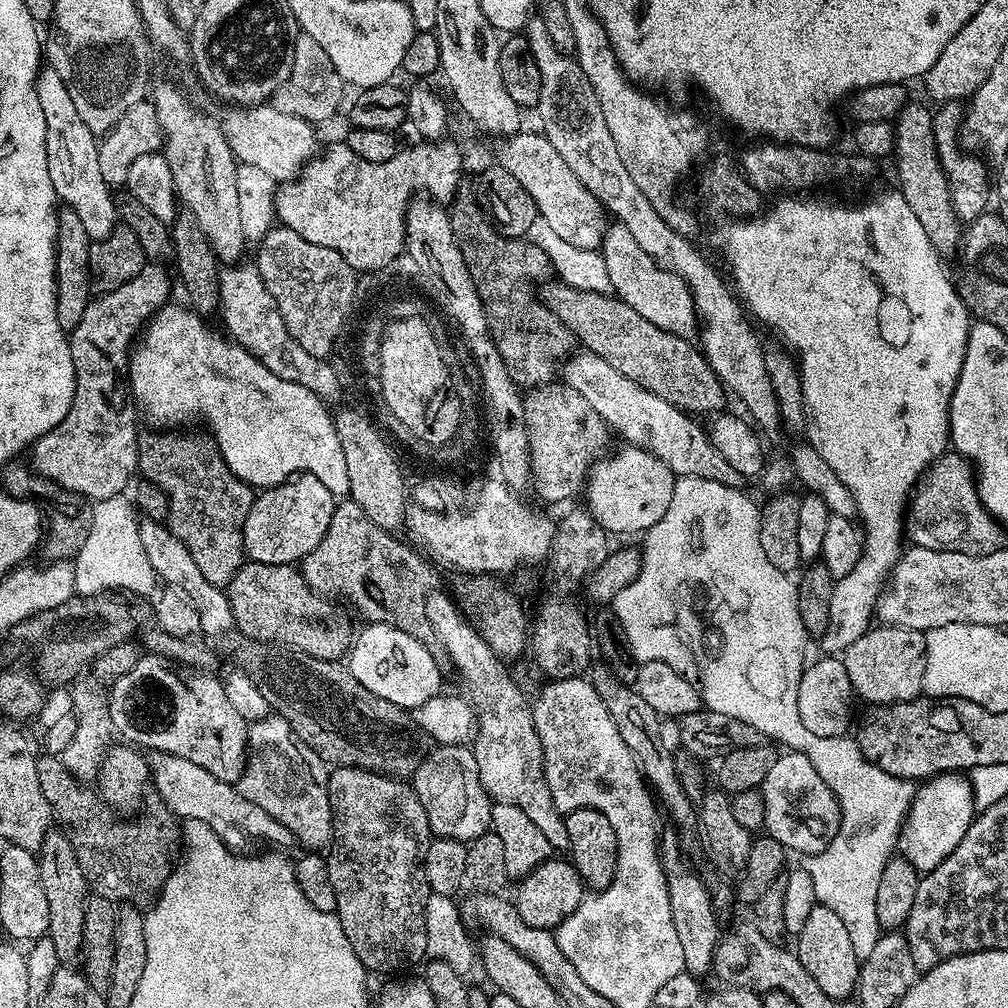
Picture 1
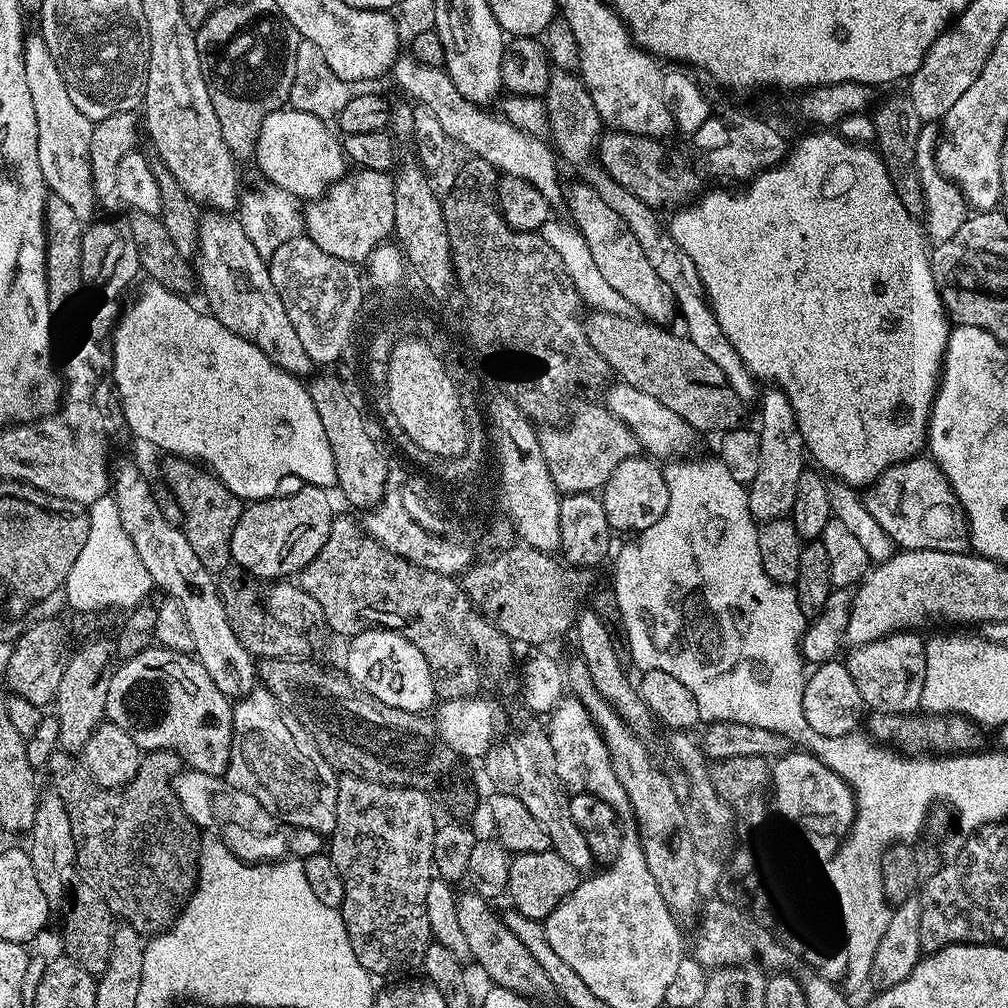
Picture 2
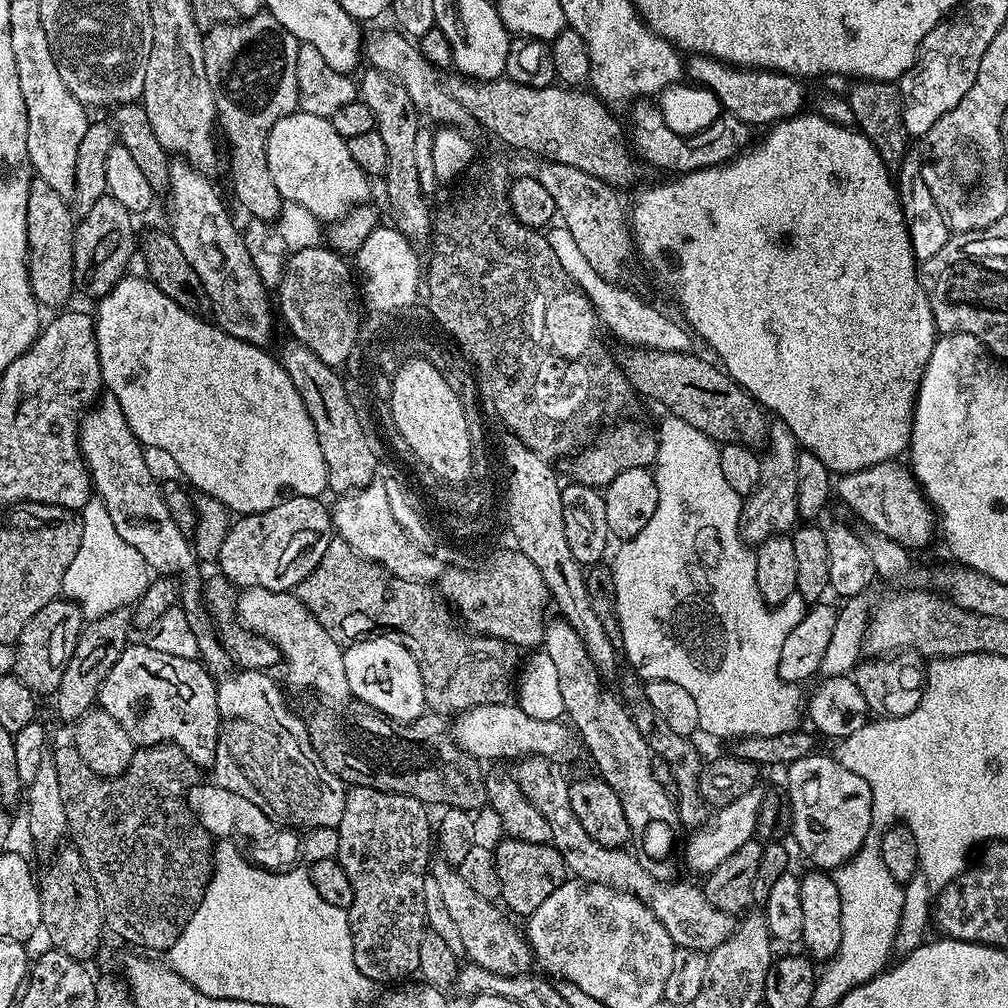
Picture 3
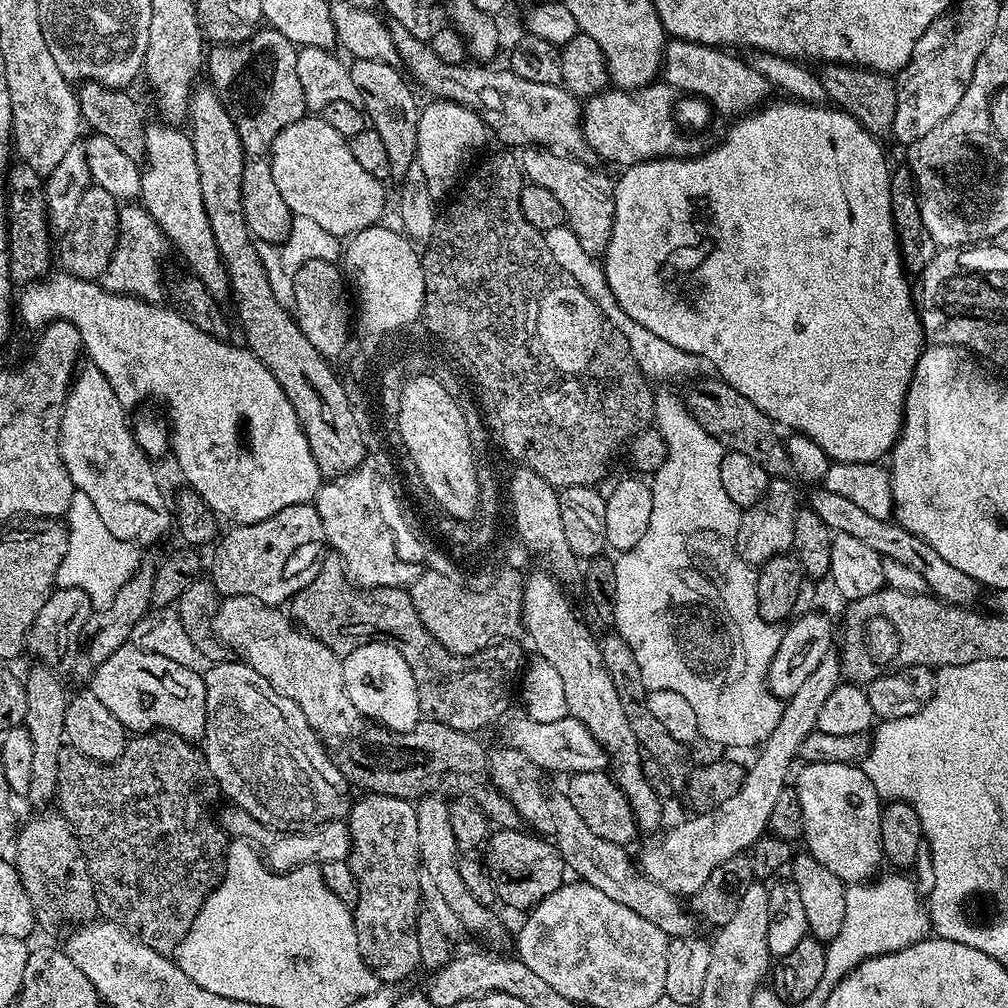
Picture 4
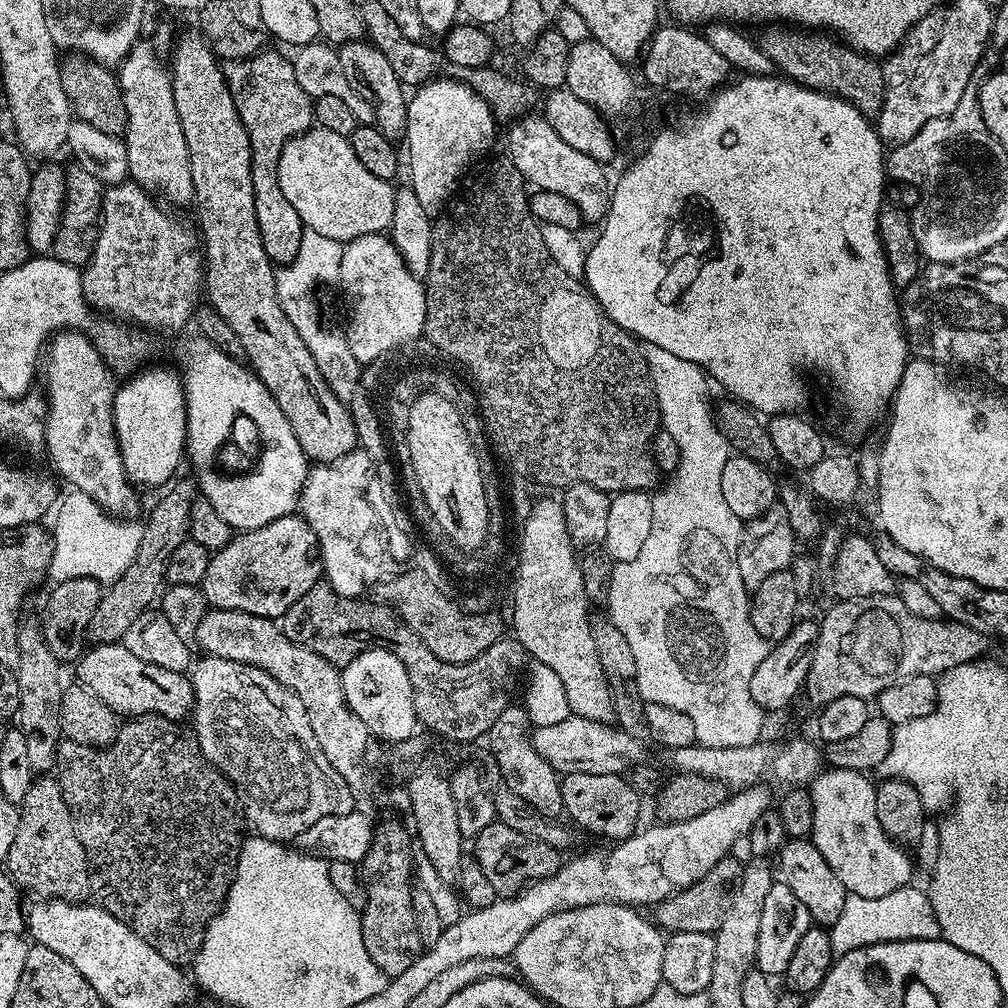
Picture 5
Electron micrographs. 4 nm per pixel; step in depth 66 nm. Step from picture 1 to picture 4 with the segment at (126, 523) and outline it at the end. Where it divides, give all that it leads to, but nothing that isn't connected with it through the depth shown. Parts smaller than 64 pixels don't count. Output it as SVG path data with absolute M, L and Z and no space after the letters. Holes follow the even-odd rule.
M73 491L72 501L66 513L66 527L68 529L68 545L66 554L62 558L62 566L58 566L56 588L77 588L86 590L90 594L93 605L109 604L122 590L122 586L136 573L142 563L137 545L128 540L119 540L106 530L100 523L98 510L94 510L94 502L86 498L86 494Z

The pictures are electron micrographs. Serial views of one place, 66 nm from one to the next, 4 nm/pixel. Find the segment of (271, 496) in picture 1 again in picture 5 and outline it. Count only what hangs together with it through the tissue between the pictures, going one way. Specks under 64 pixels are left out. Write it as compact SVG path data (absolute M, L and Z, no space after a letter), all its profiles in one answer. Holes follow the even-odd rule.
M299 514L283 516L261 528L233 535L231 542L211 553L204 581L198 586L204 592L209 609L245 611L246 614L276 620L283 618L286 610L290 610L290 606L294 606L294 602L298 602L306 590L321 583L322 568L317 560L318 545L314 530L310 530L310 526Z

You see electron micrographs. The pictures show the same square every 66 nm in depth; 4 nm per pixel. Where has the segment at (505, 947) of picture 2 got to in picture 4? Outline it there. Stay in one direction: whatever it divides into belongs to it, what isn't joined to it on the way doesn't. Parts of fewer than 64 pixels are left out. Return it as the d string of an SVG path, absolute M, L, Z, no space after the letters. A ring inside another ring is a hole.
M439 794L425 796L416 804L416 813L418 814L418 850L423 875L429 876L434 881L434 887L441 892L442 898L446 898L450 910L454 910L454 918L458 918L467 931L468 928L472 932L490 931L493 909L489 905L478 902L478 898L470 894L466 882L462 882L461 853L456 847L454 826L450 826L449 801Z

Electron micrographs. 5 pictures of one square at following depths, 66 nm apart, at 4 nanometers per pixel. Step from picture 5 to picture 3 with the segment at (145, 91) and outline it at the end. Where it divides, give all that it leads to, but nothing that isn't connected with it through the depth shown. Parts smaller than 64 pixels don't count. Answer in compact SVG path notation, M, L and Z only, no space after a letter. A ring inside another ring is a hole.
M176 158L169 163L166 189L169 224L167 227L172 233L174 242L178 242L182 255L190 261L190 266L194 266L198 278L202 278L202 286L206 286L206 294L212 303L210 316L216 327L239 340L268 346L272 340L272 312L274 316L273 301L272 304L268 301L270 289L263 284L254 262L251 261L241 229L239 227L236 229L223 198L216 193L215 186L208 179L207 175L197 172L192 165L182 159Z

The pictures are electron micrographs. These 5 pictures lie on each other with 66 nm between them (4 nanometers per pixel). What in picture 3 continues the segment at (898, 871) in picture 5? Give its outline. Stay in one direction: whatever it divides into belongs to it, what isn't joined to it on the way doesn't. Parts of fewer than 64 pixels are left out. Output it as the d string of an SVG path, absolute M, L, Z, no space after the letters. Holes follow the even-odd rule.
M813 752L806 758L792 761L786 768L786 796L792 813L790 834L799 850L820 870L835 870L848 861L864 843L872 830L873 796L866 780L848 770L835 757Z

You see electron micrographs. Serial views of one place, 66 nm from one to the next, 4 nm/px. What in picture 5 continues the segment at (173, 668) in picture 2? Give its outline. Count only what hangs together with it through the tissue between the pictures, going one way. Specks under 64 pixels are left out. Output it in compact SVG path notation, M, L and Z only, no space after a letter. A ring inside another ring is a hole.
M123 642L97 644L89 649L78 660L80 665L76 672L80 675L77 676L79 683L98 694L98 698L102 698L112 712L124 718L165 716L167 720L177 722L183 721L191 713L196 695L191 679L185 673L162 670L162 666L150 666L134 658Z

